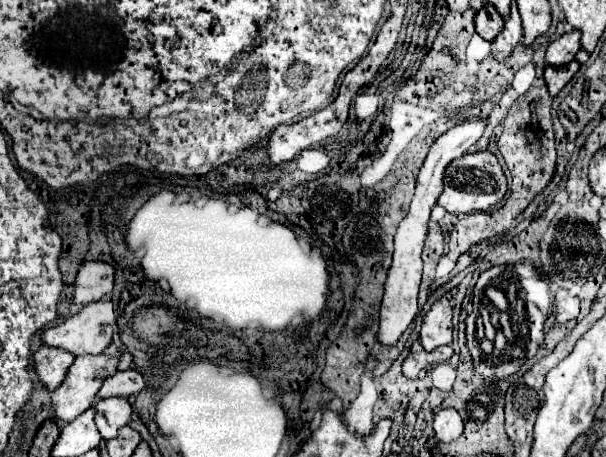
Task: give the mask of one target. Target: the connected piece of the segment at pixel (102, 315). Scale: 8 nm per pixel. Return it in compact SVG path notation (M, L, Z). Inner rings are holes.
M101 300L101 302L91 302L87 306L83 306L75 316L67 318L65 322L47 328L41 334L41 342L45 346L51 348L63 348L75 356L79 354L101 354L113 338L113 330L115 330L115 312L113 312L113 304L109 300Z

